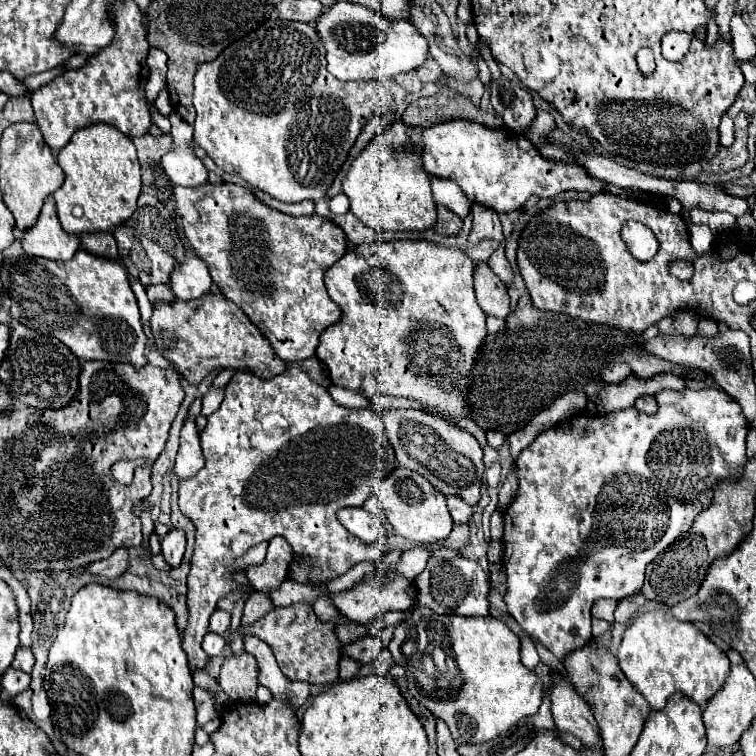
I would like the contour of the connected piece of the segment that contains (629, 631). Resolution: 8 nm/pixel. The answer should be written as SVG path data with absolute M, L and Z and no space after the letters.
M667 609L635 615L623 633L617 657L625 677L653 709L661 709L673 693L683 693L705 709L709 697L721 689L729 673L727 655L693 623L675 619Z

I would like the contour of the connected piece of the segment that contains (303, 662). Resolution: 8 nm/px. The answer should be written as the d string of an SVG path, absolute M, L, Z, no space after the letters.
M295 603L289 607L273 607L259 621L241 629L243 637L253 635L265 641L291 681L307 681L309 685L327 685L339 679L339 661L343 643L335 635L335 623L325 623L311 613L311 603Z

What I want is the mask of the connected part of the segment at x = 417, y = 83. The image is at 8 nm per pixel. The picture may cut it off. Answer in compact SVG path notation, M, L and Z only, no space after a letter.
M416 71L401 73L395 77L395 81L404 87L408 93L416 93L422 89L422 82Z

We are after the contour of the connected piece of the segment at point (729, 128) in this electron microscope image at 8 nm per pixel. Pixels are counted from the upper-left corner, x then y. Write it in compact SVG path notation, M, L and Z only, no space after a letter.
M723 117L719 131L721 131L721 133L719 133L719 135L721 135L721 145L723 145L723 147L729 147L729 145L733 143L733 119Z

